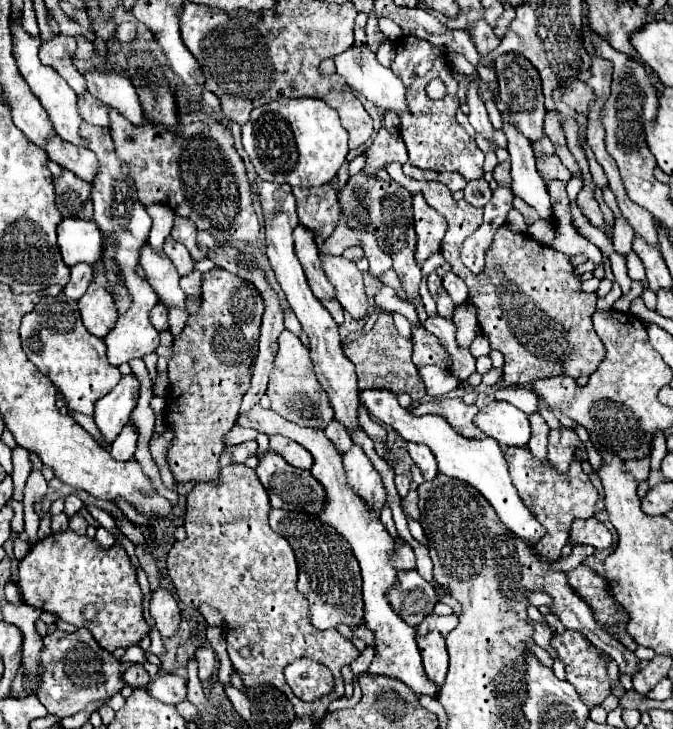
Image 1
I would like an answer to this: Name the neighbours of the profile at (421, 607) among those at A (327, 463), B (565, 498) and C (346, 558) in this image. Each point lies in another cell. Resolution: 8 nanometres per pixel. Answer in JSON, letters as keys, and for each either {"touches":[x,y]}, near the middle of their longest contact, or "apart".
{"A":{"touches":[394,607]},"B":"apart","C":"apart"}

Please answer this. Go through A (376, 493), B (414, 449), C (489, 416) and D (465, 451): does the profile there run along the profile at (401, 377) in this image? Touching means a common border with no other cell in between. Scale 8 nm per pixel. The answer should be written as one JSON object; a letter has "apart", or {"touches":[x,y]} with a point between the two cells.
{"A":"apart","B":"apart","C":"apart","D":{"touches":[379,388]}}

